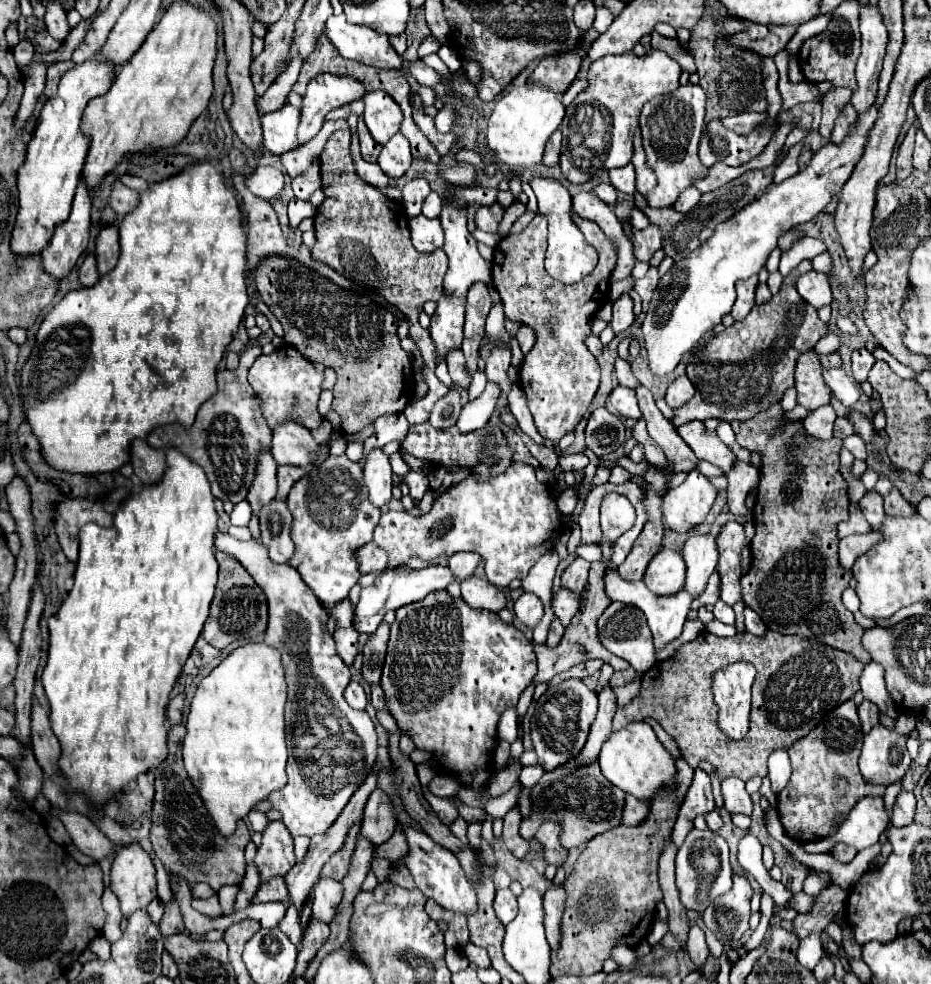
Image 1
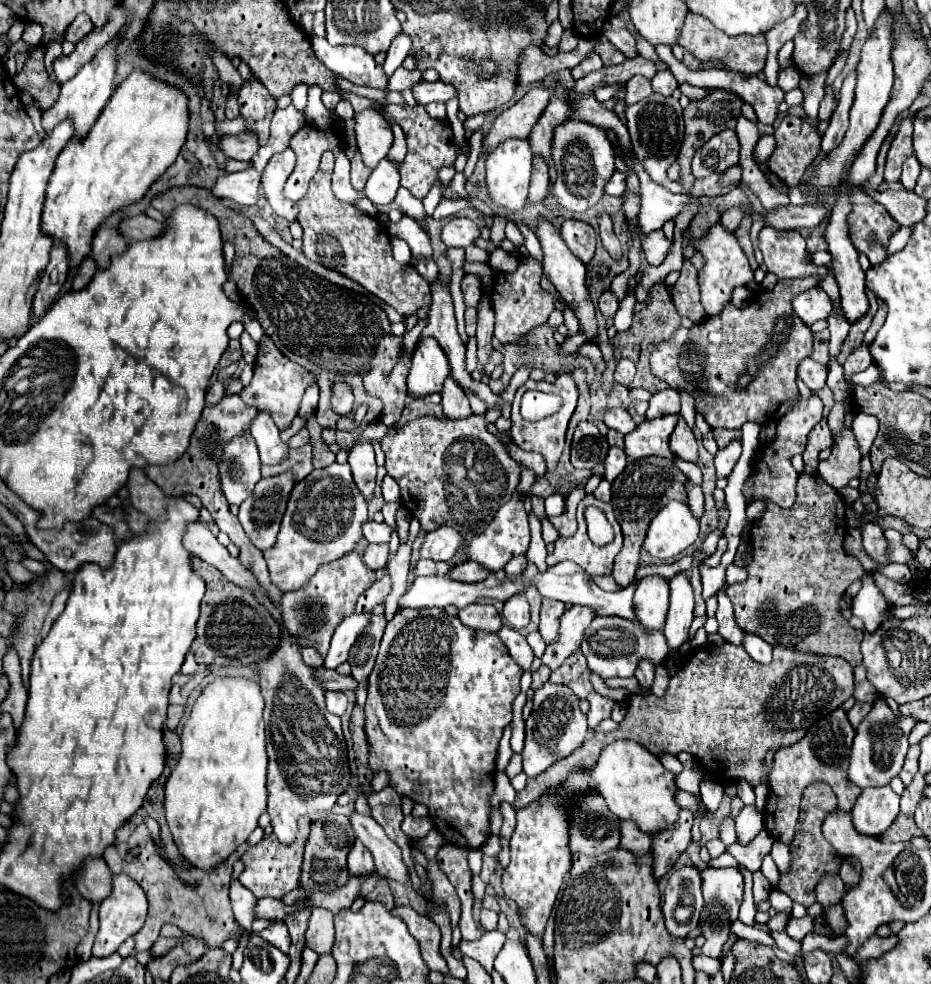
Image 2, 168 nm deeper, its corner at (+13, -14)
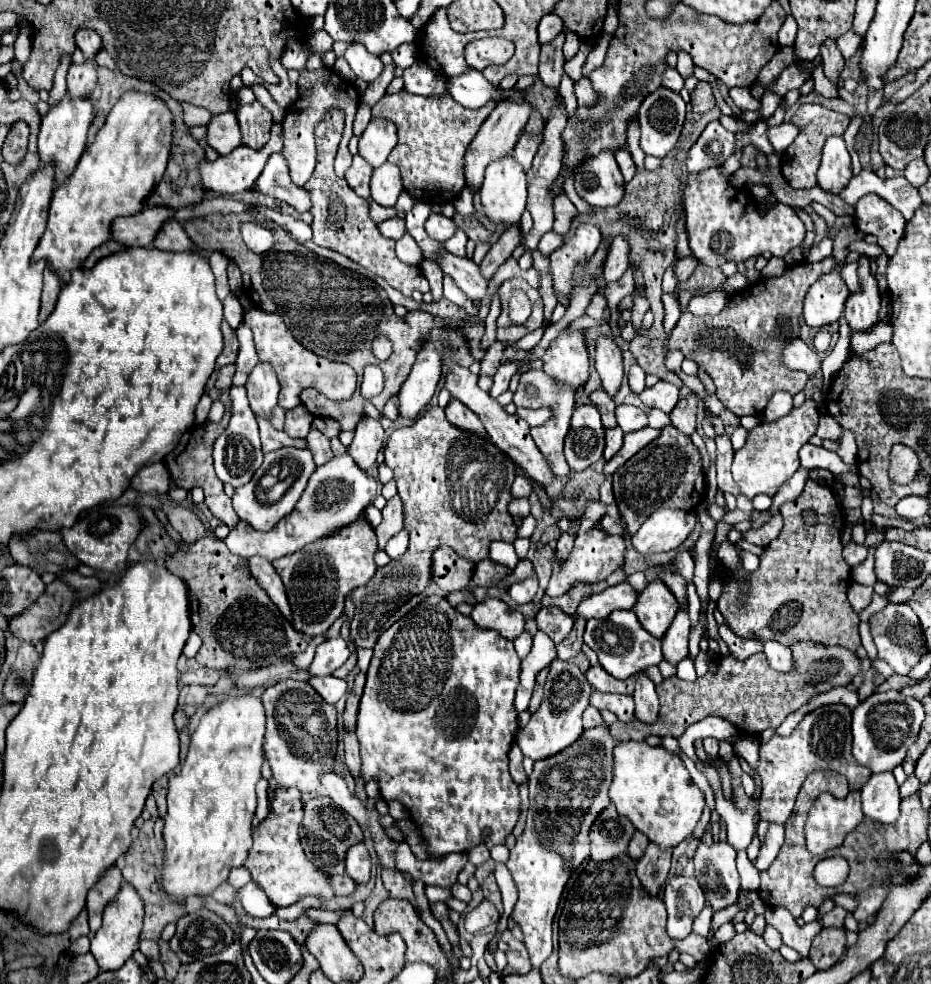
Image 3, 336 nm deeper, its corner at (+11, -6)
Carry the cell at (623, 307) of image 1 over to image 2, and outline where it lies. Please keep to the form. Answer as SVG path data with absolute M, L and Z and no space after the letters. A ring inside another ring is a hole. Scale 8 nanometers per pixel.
M610 290L602 292L602 296L600 296L600 300L598 300L598 310L602 312L602 316L604 316L606 320L614 318L614 314L616 314L616 310L618 310L618 300L616 300L616 296L614 296Z

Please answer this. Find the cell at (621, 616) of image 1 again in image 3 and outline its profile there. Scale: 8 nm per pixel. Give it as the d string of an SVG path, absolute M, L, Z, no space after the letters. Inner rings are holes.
M614 610L606 620L590 618L586 624L584 642L598 654L600 666L618 680L626 680L626 678L634 676L636 672L662 662L660 640L654 638L650 632L646 632L640 626L640 622L632 610Z

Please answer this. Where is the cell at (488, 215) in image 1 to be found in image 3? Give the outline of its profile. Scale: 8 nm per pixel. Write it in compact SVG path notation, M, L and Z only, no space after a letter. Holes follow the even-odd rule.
M430 214L430 218L424 224L426 232L430 238L438 240L438 242L446 242L454 232L456 232L456 224L452 218L446 218L442 214Z

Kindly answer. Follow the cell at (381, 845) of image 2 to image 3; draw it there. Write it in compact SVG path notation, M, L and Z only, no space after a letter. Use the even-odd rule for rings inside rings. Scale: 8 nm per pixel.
M326 772L320 776L322 780L322 786L324 790L328 792L328 796L340 806L340 808L346 808L346 812L350 812L358 822L360 826L368 826L368 812L366 808L360 804L360 800L348 790L346 782L336 774L336 772Z

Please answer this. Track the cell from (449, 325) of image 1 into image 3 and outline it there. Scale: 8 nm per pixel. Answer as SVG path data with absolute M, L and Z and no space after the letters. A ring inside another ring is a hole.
M428 342L418 352L412 372L398 392L398 400L402 398L400 416L410 420L416 418L432 400L438 380L440 380L440 356L434 344Z

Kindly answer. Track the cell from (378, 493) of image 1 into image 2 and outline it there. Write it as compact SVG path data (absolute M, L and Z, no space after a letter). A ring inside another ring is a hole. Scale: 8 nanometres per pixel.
M358 444L350 450L348 454L348 464L352 468L352 476L354 482L358 486L358 490L362 492L362 496L366 498L366 502L370 502L374 498L374 480L376 480L376 460L374 460L374 448L372 444Z

